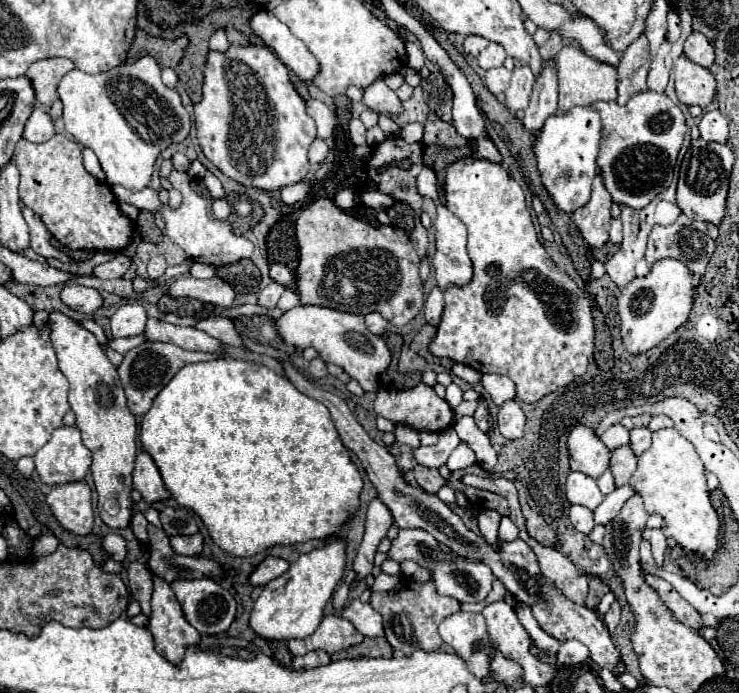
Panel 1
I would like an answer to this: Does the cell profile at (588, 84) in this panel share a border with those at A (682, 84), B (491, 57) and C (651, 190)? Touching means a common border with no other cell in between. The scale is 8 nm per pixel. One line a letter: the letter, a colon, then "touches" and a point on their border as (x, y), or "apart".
A: apart
B: apart
C: touches (603, 100)

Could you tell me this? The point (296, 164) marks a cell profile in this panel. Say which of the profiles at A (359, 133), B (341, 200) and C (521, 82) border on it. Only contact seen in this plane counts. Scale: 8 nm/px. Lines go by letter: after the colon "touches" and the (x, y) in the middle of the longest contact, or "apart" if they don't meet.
A: apart
B: apart
C: apart

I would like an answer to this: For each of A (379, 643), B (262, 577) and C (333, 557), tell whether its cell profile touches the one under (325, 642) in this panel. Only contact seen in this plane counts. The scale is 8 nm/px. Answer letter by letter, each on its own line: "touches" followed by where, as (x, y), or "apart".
A: touches (348, 646)
B: apart
C: touches (307, 635)

